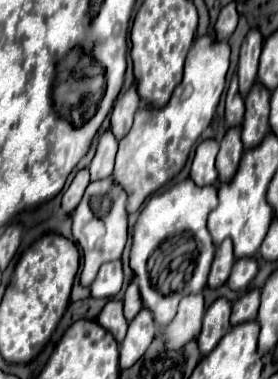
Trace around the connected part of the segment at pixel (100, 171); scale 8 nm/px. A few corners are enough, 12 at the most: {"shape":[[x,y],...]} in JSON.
{"shape":[[110,130],[100,136],[88,166],[92,180],[112,176],[116,150]]}

